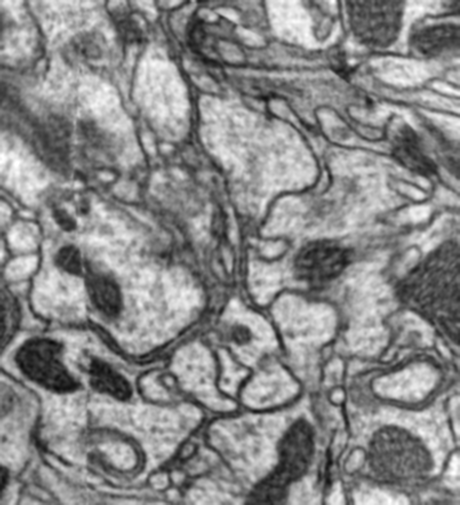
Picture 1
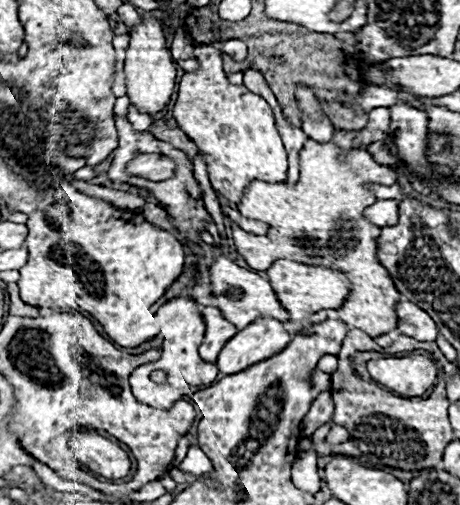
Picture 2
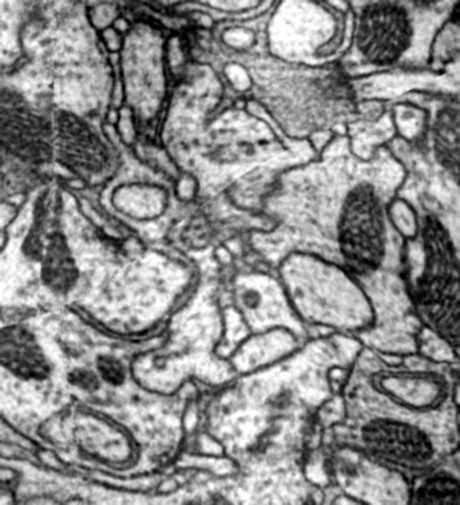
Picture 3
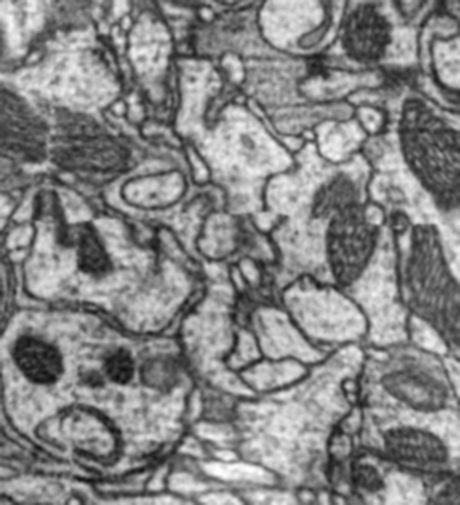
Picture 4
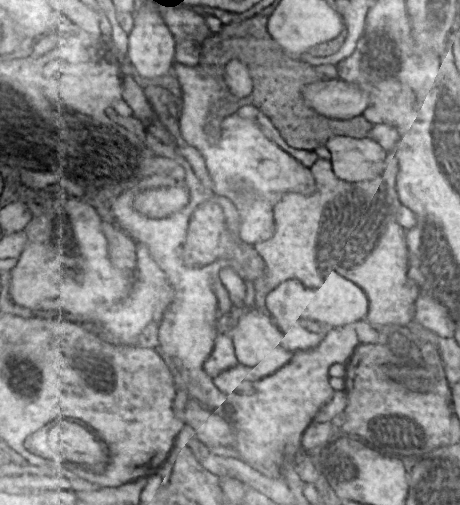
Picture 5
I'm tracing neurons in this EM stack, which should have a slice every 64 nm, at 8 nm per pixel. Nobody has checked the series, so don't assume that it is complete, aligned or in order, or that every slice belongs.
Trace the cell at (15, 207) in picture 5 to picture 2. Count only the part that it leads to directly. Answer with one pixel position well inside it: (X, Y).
(9, 237)

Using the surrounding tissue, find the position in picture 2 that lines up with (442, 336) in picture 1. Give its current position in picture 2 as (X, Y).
(441, 330)

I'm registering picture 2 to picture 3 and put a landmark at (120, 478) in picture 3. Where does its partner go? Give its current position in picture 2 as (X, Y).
(116, 492)

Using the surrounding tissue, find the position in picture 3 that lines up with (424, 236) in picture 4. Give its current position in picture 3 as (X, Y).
(439, 249)

